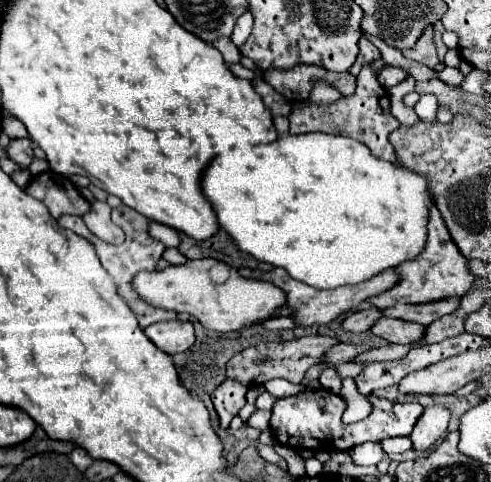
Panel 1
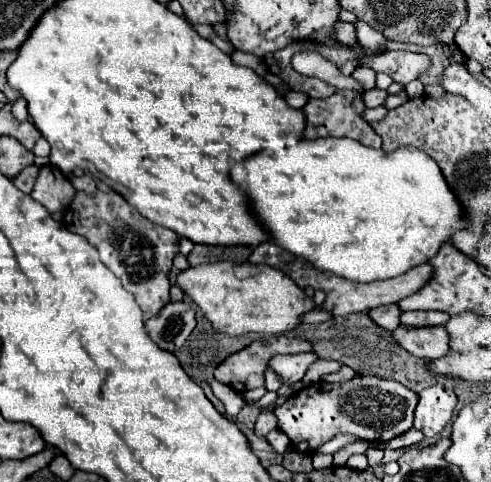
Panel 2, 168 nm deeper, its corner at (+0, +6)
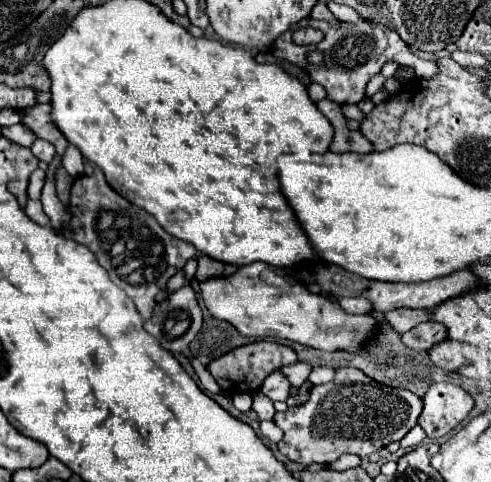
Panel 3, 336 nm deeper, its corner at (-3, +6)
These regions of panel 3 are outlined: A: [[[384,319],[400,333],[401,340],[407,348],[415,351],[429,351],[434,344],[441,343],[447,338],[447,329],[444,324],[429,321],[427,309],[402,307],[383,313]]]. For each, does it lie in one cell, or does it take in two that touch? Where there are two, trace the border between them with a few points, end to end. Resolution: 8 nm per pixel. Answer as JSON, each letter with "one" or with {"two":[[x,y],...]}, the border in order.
{"A":{"two":[[428,321],[416,323],[400,334]]}}

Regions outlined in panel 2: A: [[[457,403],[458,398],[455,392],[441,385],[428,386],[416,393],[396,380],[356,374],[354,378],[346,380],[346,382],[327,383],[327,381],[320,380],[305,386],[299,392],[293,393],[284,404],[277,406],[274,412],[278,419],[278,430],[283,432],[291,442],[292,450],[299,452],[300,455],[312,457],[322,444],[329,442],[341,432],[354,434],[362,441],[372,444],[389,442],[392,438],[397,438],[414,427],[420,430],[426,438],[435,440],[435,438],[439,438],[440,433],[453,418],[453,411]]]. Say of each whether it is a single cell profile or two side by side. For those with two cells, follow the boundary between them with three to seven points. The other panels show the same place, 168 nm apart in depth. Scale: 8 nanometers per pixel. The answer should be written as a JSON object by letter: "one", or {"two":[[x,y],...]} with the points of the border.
{"A":{"two":[[418,393],[413,417],[414,426]]}}

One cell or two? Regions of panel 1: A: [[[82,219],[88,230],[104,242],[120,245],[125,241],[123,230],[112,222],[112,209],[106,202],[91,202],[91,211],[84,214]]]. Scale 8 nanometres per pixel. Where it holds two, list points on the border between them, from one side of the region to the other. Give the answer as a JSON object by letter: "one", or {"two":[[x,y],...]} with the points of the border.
{"A":"one"}

